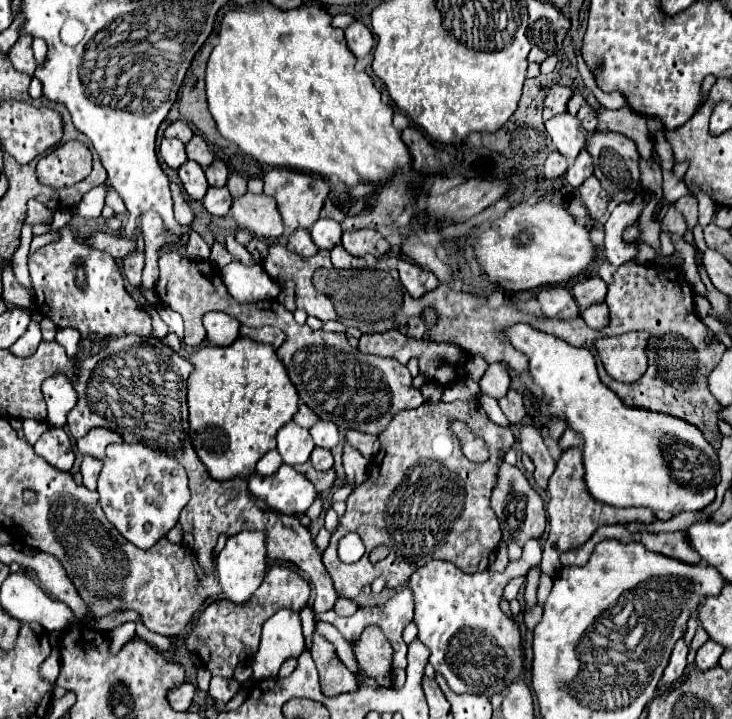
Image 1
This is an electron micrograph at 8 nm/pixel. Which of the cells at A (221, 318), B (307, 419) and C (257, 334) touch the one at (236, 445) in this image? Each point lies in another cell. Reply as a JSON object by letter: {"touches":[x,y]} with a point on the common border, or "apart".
{"A":{"touches":[224,345]},"B":{"touches":[297,411]},"C":{"touches":[257,341]}}

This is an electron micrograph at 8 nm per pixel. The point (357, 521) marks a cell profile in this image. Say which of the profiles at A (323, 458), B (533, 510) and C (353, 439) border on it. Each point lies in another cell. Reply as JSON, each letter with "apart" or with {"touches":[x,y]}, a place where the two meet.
{"A":"apart","B":{"touches":[490,499]},"C":{"touches":[378,449]}}

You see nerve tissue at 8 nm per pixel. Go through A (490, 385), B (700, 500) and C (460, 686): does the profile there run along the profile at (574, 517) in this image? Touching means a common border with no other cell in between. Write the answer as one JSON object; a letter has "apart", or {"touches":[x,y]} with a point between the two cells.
{"A":"apart","B":{"touches":[584,482]},"C":{"touches":[541,555]}}

